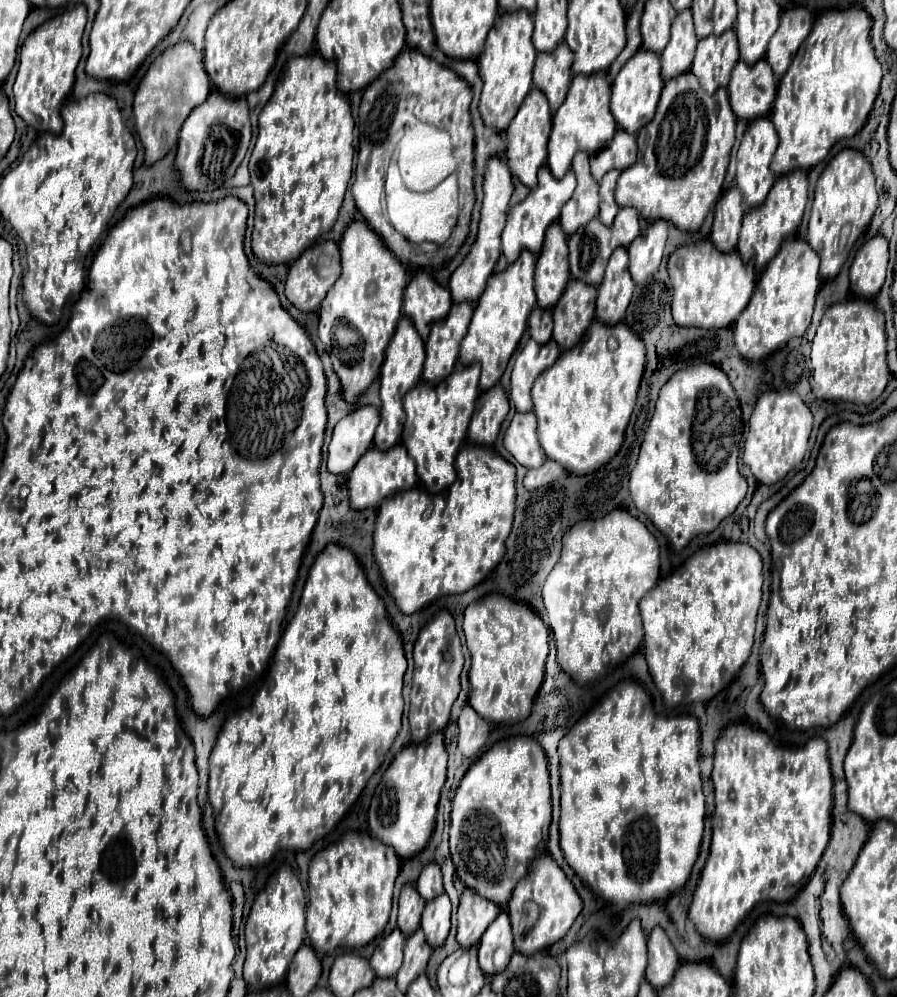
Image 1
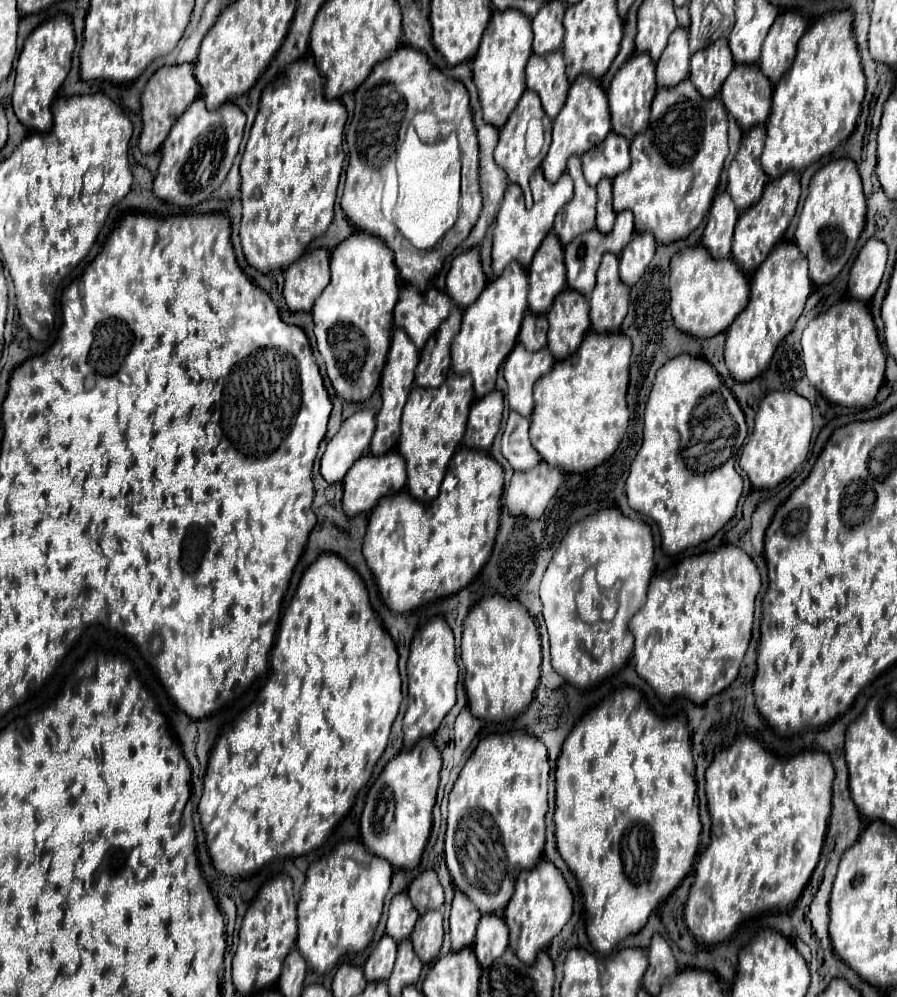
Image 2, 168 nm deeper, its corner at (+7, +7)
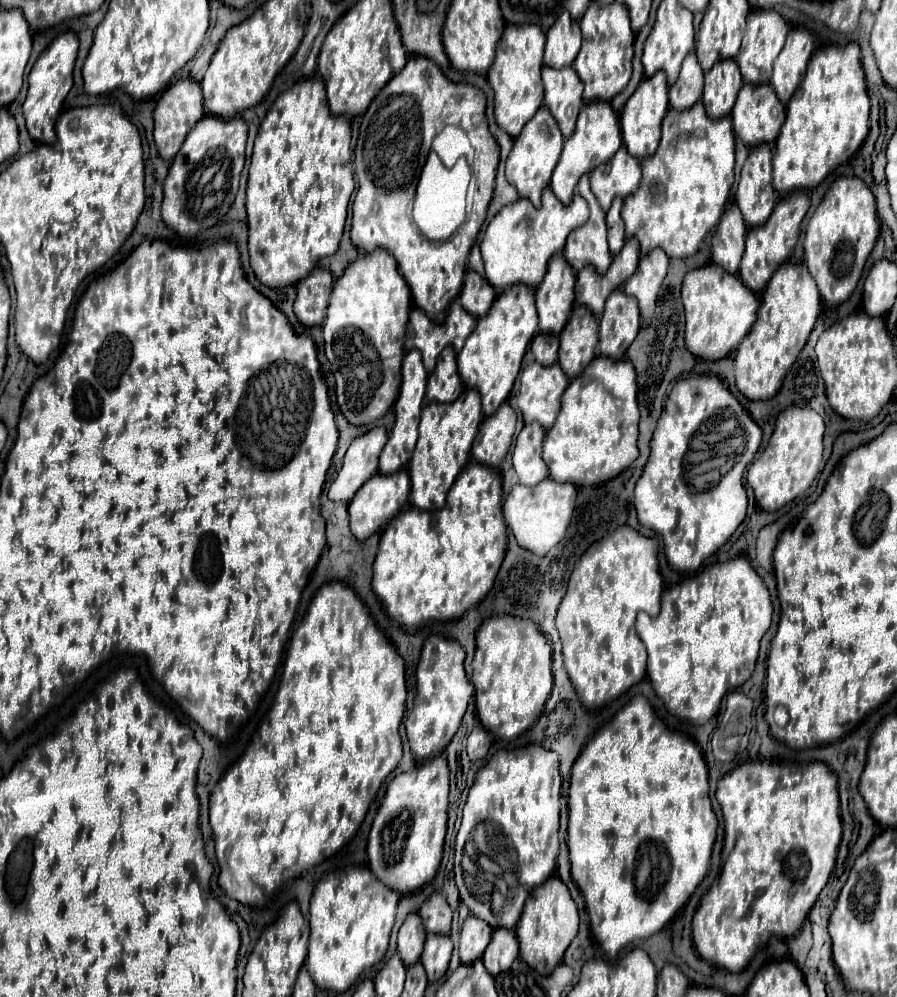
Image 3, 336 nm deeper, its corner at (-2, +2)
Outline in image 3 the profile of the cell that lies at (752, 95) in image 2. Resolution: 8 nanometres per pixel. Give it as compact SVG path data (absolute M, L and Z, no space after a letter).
M743 84L735 106L731 110L731 120L733 120L733 130L735 134L747 144L747 146L757 146L757 144L773 144L779 136L781 124L785 122L785 104L779 102L775 90L771 84Z

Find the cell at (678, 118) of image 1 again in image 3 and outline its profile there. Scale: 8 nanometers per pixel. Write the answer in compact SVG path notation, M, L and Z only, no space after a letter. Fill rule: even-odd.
M703 102L693 104L693 108L681 114L673 114L669 128L665 114L659 148L653 156L641 160L641 184L623 204L625 236L639 240L641 254L659 246L669 258L693 256L725 210L733 186L733 166L735 134L731 118L709 118ZM667 146L673 146L669 158Z

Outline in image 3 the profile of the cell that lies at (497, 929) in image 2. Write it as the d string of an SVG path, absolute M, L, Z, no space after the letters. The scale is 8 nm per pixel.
M495 928L491 942L483 954L483 964L489 970L489 974L497 976L505 968L509 968L517 956L519 956L519 948L517 948L515 932L513 930L505 932L505 928Z

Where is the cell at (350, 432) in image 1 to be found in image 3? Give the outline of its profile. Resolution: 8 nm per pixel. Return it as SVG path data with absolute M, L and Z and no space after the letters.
M373 428L351 442L343 458L343 466L329 488L329 498L333 502L349 502L355 496L355 492L377 472L379 454L385 444L385 428Z

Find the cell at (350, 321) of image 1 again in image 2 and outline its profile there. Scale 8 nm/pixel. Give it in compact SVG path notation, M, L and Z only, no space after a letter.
M354 233L338 245L330 255L330 271L332 279L328 287L320 293L312 309L318 351L324 357L326 373L332 381L336 395L346 399L346 403L362 403L370 399L376 387L380 385L380 375L392 339L392 311L398 301L400 279L396 275L396 265L392 263L392 251L388 251L388 247L380 243L380 239L368 233Z

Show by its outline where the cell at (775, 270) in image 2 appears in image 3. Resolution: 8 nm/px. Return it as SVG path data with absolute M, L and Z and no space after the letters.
M781 264L781 268L777 268L777 272L771 276L763 292L763 302L759 306L757 320L751 332L743 338L733 354L737 388L749 400L767 400L779 390L787 370L805 346L819 312L821 296L805 264Z

